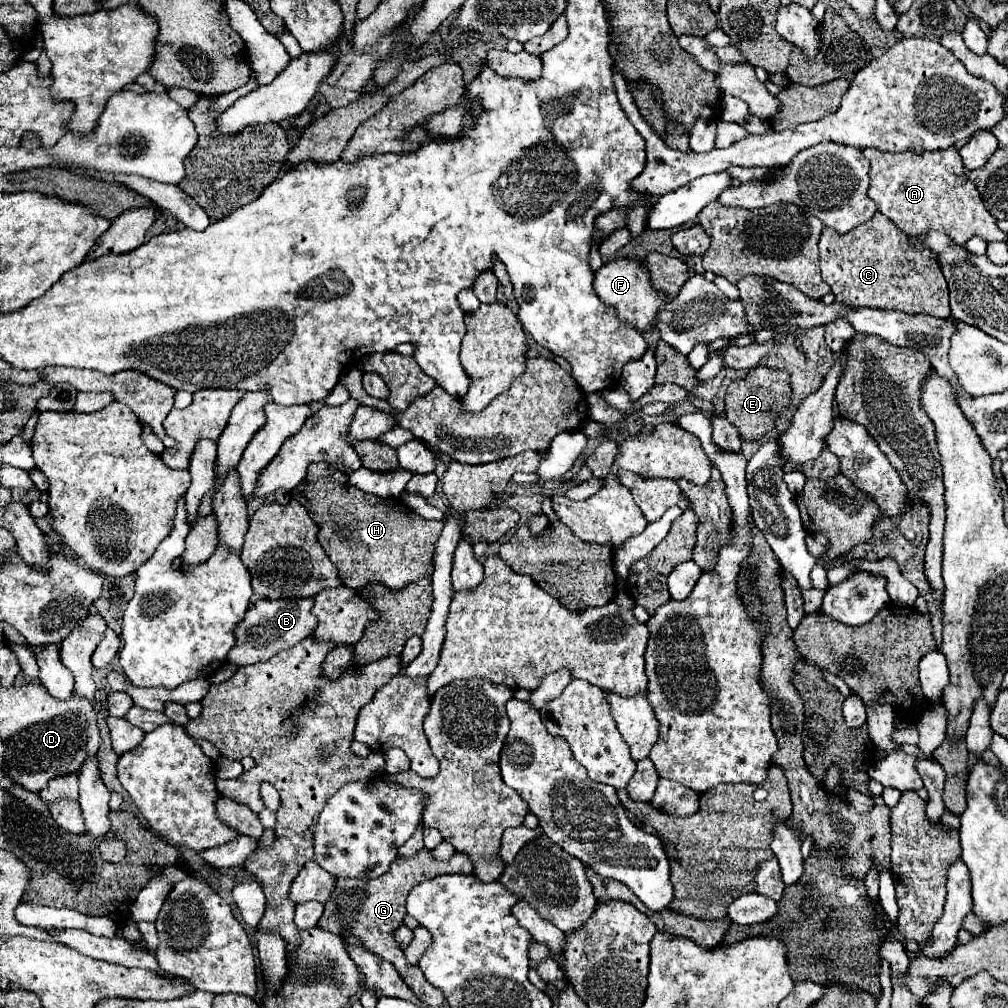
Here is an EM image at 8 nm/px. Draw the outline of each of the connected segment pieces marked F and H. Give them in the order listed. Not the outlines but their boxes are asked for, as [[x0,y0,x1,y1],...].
[[594,257,672,331],[290,461,444,589]]

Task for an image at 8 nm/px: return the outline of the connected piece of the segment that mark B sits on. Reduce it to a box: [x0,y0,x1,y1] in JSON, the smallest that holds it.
[226,597,318,667]

